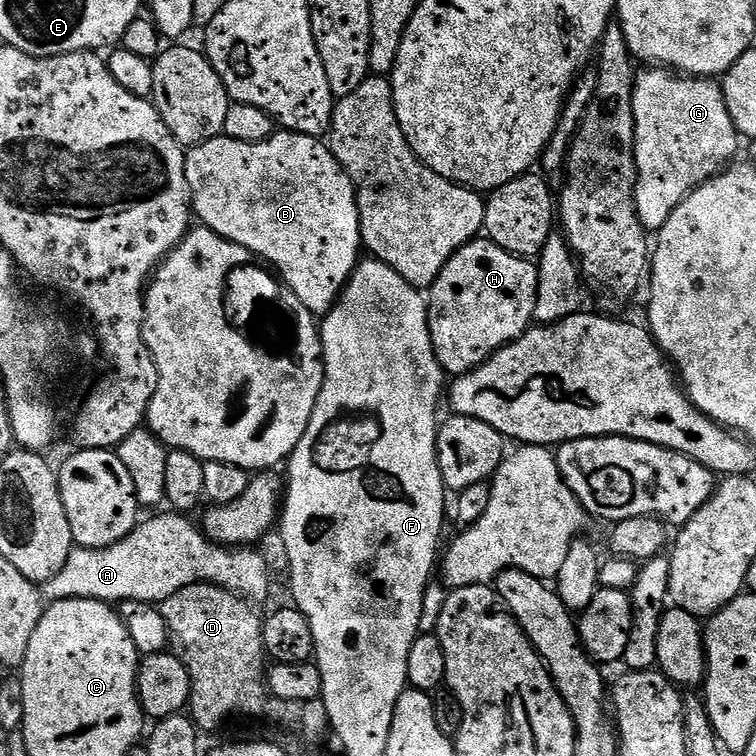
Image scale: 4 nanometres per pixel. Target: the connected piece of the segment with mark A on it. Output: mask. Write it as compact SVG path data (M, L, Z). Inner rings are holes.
M168 510L165 516L152 516L149 520L141 519L126 538L114 542L114 546L105 548L73 547L70 558L66 558L66 566L54 574L42 586L45 601L53 600L102 600L105 602L146 602L159 605L161 600L170 598L178 590L191 584L216 584L249 602L264 600L268 596L268 564L264 556L252 546L225 546L215 544L208 539L199 527L191 524L189 517Z

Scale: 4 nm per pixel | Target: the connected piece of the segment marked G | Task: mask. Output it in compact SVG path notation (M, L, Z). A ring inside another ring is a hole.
M660 66L645 67L636 73L636 85L632 91L632 105L634 106L634 122L636 123L636 209L638 210L638 218L646 230L659 230L666 222L666 218L670 218L670 214L674 214L676 207L694 189L699 188L701 184L712 179L713 176L729 167L737 159L737 157L735 158L736 151L739 150L742 140L737 133L734 122L730 118L730 114L726 110L724 89L712 78L685 78L683 75L673 74Z

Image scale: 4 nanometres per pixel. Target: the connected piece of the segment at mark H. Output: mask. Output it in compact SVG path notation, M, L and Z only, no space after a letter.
M487 238L472 240L465 248L459 248L446 262L442 274L432 287L427 289L428 329L432 339L432 349L440 367L449 377L464 376L484 364L500 348L513 344L527 332L536 315L536 295L538 294L539 267L531 259L511 256Z

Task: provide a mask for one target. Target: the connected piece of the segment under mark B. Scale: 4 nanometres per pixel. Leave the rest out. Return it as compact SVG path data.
M280 130L268 140L263 140L261 144L251 144L250 142L231 140L230 137L221 134L214 137L213 140L206 141L205 144L198 144L194 148L187 149L184 169L186 170L188 189L192 195L192 211L195 219L203 227L214 230L214 234L226 238L231 244L237 244L246 250L250 250L253 257L259 258L265 265L275 269L286 288L286 283L288 283L289 290L300 299L298 301L299 307L309 308L314 314L326 314L335 306L336 299L340 297L341 290L347 286L348 279L352 277L352 271L355 270L362 256L360 211L356 205L356 187L352 185L352 179L344 173L343 168L336 161L336 156L333 154L331 147L323 139L307 136L301 132Z

